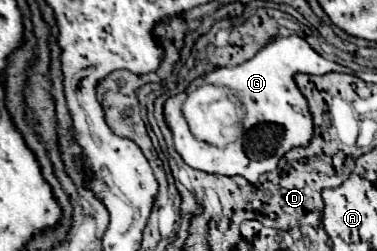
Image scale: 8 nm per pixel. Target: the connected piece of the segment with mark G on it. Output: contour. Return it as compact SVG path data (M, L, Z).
M298 35L270 39L270 43L266 43L250 61L238 65L238 69L218 67L212 73L194 79L198 81L196 85L200 83L216 83L216 85L202 85L190 91L186 101L182 103L182 113L180 109L168 109L166 99L164 119L174 135L174 149L192 169L226 177L240 175L254 185L258 183L258 177L262 173L274 171L274 167L278 165L278 161L286 151L290 151L292 147L308 145L312 137L312 117L308 111L308 103L298 91L294 75L296 73L326 75L330 71L338 73L346 71L352 74L352 71L344 69L342 65L320 57Z

